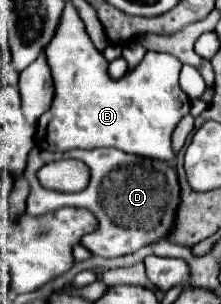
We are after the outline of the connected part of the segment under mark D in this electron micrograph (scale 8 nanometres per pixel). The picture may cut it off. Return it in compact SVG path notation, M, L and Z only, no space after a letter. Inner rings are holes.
M32 147L28 153L28 163L24 169L24 177L30 185L30 195L26 199L26 213L38 215L46 211L54 211L58 207L86 207L90 209L100 223L100 229L90 233L90 237L80 243L92 253L100 257L120 257L138 251L140 247L164 239L170 231L174 211L178 207L178 179L172 165L160 161L148 161L142 157L126 155L118 149L74 149L66 153L52 153ZM58 159L78 159L90 167L90 185L80 193L60 193L48 191L38 185L36 171L40 163L50 163Z

